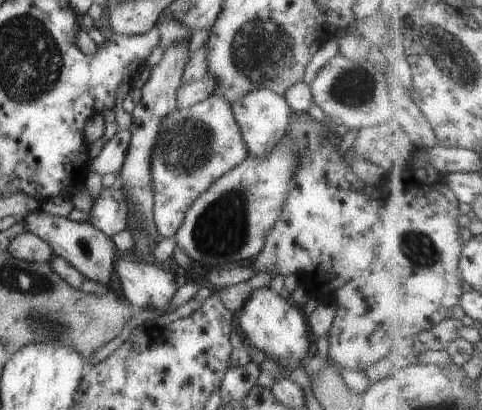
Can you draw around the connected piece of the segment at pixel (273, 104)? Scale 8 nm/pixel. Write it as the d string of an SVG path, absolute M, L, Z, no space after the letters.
M257 88L245 96L238 98L231 106L231 110L240 128L247 153L252 154L258 160L270 153L271 149L279 142L284 135L289 122L291 109L281 95L268 88Z

